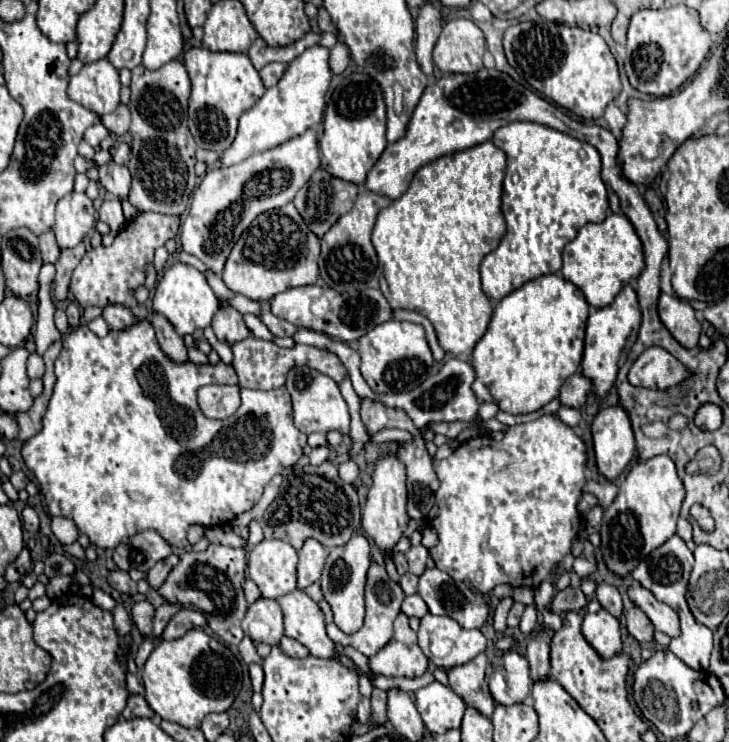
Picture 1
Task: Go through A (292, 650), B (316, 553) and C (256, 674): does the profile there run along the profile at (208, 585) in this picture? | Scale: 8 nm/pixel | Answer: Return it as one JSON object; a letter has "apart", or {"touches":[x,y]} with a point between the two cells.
{"A":"apart","B":"apart","C":"apart"}

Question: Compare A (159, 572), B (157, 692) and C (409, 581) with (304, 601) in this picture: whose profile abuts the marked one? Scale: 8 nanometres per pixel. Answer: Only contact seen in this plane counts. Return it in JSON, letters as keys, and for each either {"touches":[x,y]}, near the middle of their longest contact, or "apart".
{"A":"apart","B":"apart","C":"apart"}

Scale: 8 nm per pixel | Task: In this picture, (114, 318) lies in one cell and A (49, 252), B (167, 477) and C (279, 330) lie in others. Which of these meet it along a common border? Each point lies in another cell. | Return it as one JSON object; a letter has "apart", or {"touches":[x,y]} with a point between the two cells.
{"A":"apart","B":{"touches":[125,328]},"C":"apart"}

